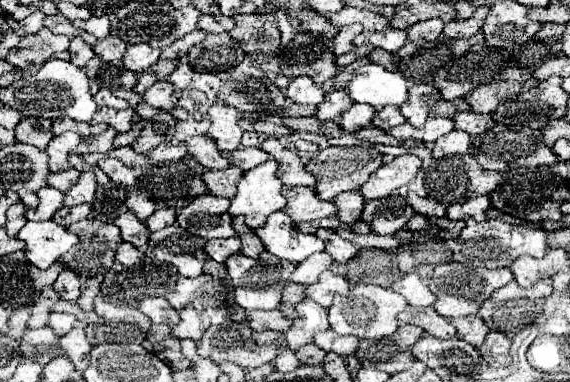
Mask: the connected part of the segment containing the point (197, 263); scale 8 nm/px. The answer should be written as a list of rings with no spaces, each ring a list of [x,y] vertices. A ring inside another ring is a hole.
[[[197,250],[197,256],[155,256],[155,258],[175,264],[181,276],[197,278],[203,274],[203,264],[207,260],[207,254],[205,254],[205,250]]]

